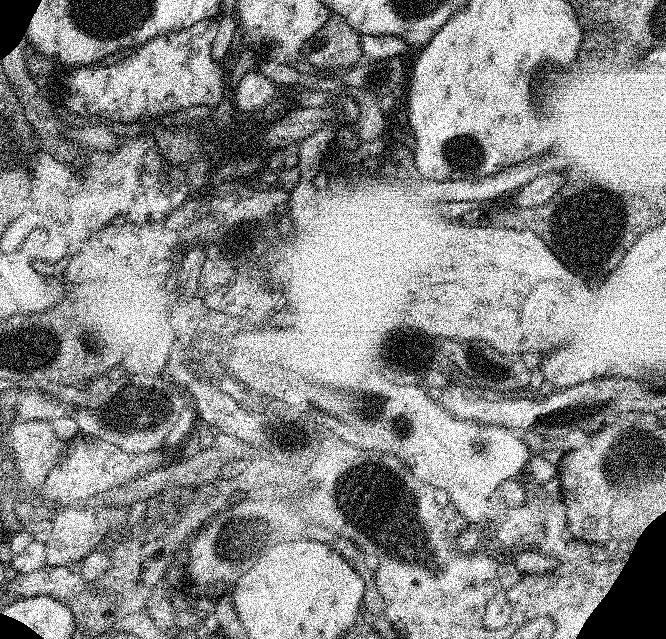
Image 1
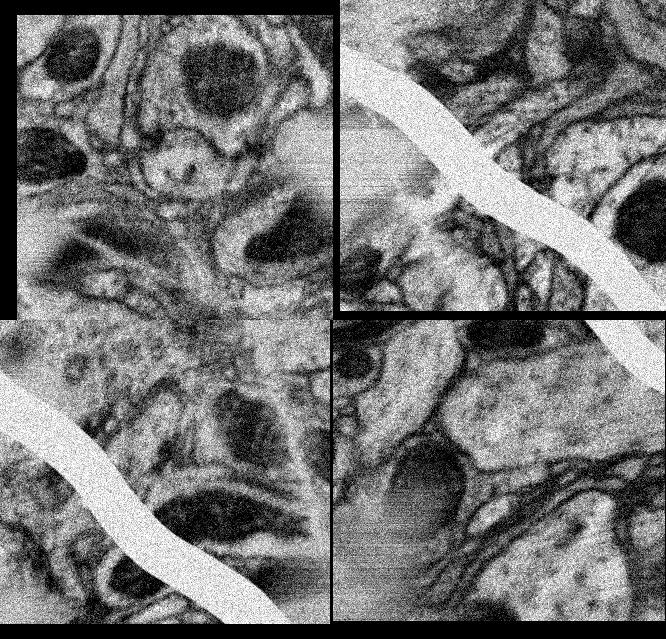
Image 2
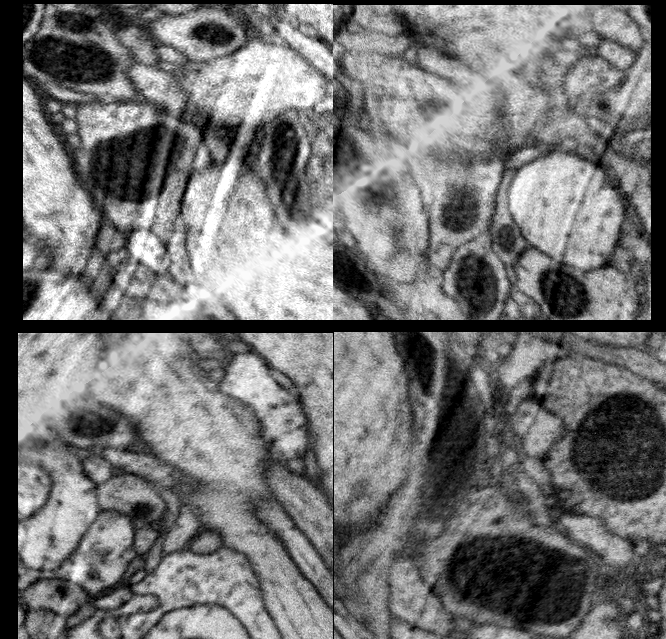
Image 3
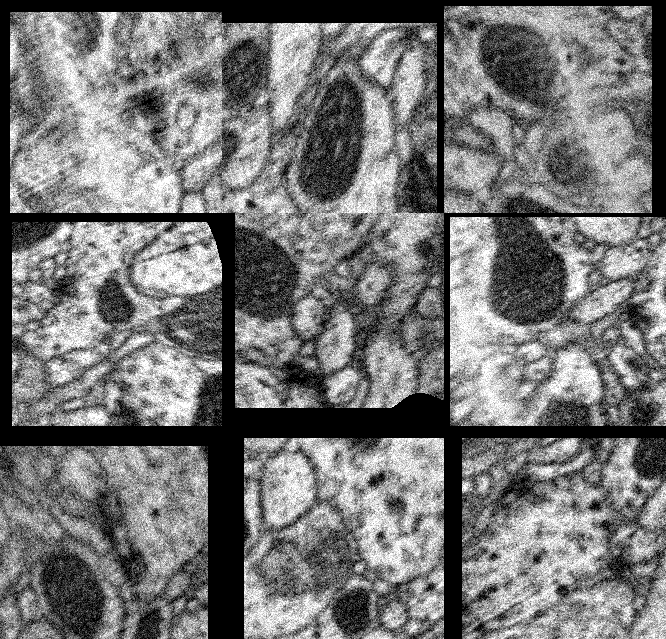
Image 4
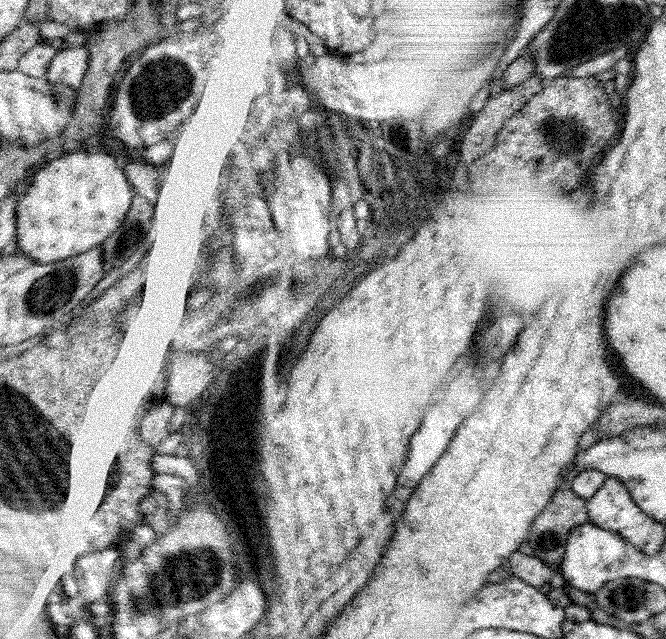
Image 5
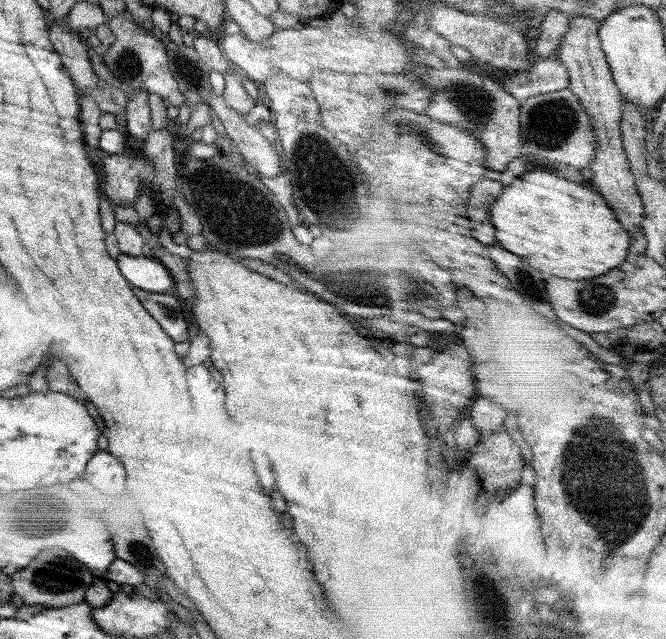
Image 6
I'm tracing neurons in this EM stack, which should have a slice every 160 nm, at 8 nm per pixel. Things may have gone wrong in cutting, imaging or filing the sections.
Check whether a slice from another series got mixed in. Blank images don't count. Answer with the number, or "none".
4

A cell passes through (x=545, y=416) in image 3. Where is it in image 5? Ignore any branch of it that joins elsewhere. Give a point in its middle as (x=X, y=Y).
(x=151, y=430)

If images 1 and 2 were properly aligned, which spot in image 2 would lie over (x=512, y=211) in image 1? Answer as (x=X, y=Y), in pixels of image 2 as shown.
(x=510, y=490)

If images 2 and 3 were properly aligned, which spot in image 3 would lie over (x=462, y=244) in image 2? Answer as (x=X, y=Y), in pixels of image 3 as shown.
(x=148, y=521)

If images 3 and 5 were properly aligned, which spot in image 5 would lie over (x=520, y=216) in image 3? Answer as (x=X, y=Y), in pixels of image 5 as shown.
(x=117, y=202)

